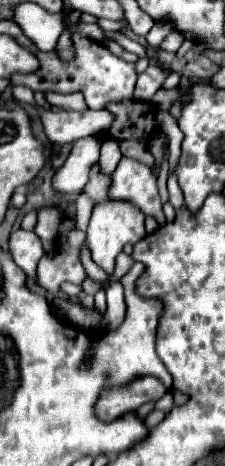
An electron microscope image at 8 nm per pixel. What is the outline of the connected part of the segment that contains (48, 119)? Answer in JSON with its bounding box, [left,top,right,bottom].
[38,108,113,144]

